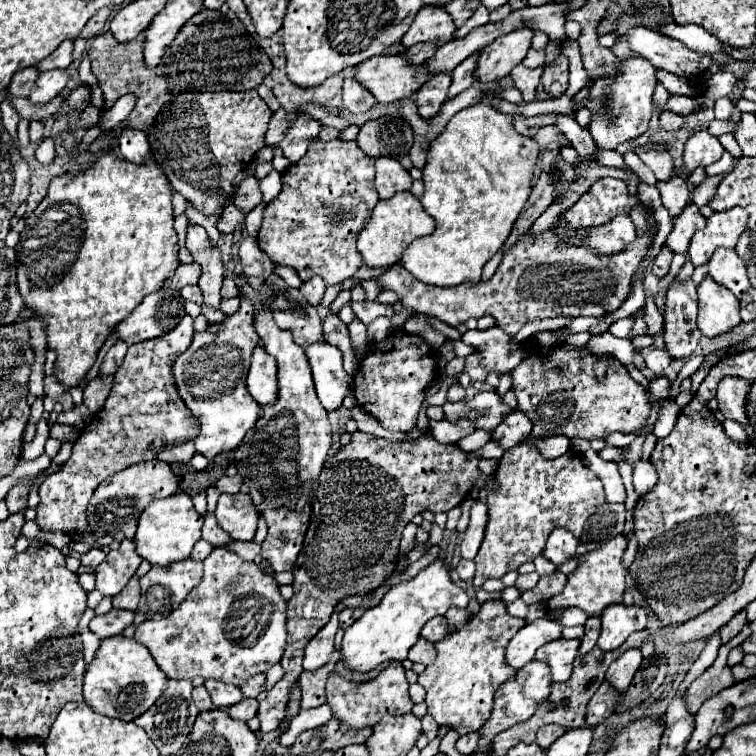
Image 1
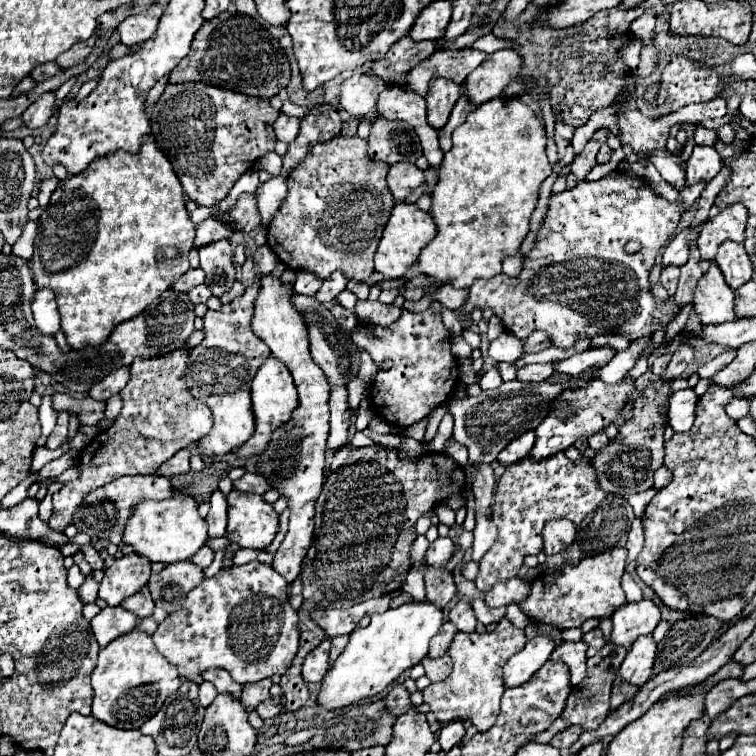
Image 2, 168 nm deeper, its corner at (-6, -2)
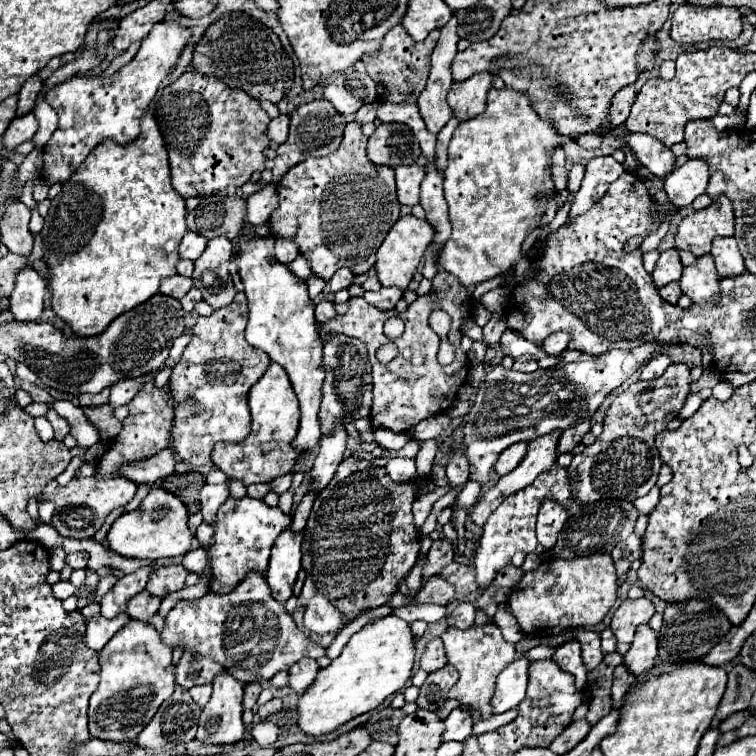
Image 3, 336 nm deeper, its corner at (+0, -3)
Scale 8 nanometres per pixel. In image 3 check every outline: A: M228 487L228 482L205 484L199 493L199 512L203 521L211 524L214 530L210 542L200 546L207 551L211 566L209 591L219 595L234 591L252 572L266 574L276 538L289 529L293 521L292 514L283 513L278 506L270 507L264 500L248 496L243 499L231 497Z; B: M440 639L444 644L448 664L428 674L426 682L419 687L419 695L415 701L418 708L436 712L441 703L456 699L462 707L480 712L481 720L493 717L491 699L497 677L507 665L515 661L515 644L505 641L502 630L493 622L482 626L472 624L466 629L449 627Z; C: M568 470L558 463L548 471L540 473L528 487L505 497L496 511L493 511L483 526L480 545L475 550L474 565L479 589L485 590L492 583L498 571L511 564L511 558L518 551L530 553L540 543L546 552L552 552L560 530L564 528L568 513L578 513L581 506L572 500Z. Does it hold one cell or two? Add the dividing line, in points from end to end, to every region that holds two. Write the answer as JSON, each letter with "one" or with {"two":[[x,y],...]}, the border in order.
{"A":{"two":[[230,496],[217,509],[211,524]]},"B":{"two":[[448,664],[458,674],[454,686],[448,692],[449,698]]},"C":{"two":[[568,512],[549,495],[541,501],[534,525],[534,533],[539,542]]}}

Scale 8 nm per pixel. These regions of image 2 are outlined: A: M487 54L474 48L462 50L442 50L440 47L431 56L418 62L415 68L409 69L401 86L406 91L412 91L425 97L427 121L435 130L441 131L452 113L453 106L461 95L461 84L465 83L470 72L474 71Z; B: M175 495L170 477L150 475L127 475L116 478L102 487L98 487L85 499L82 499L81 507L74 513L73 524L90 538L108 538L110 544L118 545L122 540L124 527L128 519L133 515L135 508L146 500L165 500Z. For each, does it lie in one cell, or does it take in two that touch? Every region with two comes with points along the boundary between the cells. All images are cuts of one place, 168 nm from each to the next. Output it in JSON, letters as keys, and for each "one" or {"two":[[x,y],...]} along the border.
{"A":{"two":[[460,85],[449,79],[436,76],[428,84],[425,97]]},"B":"one"}

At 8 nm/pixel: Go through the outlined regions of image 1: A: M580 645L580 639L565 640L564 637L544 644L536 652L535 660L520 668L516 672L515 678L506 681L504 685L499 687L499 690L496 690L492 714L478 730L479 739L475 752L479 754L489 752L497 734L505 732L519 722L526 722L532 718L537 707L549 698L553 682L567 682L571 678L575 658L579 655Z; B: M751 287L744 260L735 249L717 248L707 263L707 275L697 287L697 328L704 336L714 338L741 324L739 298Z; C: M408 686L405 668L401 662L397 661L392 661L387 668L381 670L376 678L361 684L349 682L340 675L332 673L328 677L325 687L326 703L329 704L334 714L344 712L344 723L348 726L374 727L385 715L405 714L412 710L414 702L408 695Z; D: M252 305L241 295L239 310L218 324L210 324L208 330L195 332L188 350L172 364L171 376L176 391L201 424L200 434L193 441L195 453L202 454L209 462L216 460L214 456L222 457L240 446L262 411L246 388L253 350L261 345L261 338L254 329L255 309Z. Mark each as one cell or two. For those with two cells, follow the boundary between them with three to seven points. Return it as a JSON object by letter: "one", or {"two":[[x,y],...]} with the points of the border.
{"A":{"two":[[535,659],[544,661],[549,666],[553,681]]},"B":{"two":[[707,275],[726,287],[738,299]]},"C":"one","D":"one"}

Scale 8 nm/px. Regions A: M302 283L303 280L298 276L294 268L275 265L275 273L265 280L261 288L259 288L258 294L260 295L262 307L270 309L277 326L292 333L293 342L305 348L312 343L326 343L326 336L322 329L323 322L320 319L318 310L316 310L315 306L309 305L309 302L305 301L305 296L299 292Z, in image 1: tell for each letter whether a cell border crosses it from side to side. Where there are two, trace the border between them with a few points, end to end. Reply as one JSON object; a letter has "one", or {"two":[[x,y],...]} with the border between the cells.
{"A":{"two":[[275,273],[290,286],[298,289]]}}

